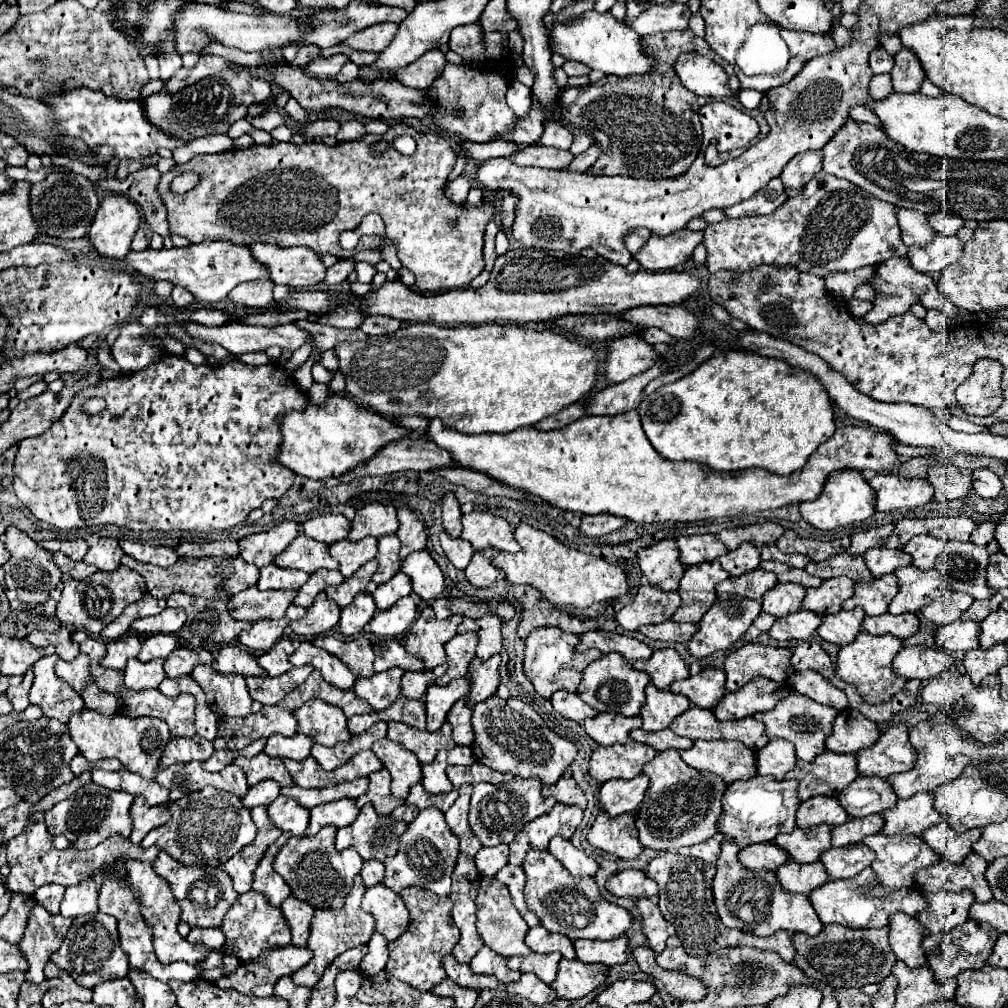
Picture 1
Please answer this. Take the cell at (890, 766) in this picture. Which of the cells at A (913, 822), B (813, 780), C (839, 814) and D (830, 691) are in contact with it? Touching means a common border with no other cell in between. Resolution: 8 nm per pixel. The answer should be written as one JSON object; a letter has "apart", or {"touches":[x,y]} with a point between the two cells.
{"A":"apart","B":{"touches":[855,765]},"C":"apart","D":"apart"}

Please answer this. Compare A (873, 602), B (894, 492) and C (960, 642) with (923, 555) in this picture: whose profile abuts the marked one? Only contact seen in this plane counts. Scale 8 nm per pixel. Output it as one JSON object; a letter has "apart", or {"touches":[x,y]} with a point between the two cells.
{"A":"apart","B":"apart","C":"apart"}

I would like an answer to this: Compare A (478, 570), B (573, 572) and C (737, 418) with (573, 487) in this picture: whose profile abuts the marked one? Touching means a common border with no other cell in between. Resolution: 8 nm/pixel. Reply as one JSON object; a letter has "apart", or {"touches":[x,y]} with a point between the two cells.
{"A":"apart","B":"apart","C":{"touches":[724,470]}}

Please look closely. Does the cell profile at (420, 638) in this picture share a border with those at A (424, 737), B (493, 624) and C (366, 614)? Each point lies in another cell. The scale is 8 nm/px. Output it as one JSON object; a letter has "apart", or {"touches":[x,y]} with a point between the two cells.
{"A":"apart","B":{"touches":[458,625]},"C":"apart"}

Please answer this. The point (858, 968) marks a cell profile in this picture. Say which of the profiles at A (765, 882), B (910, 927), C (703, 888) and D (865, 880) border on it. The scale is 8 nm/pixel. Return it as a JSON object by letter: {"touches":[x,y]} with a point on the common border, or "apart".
{"A":{"touches":[807,934]},"B":{"touches":[889,946]},"C":{"touches":[793,947]},"D":{"touches":[852,927]}}

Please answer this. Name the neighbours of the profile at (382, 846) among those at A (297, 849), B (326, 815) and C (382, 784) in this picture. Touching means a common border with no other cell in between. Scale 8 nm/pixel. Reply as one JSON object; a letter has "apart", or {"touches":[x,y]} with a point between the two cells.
{"A":{"touches":[346,848]},"B":{"touches":[350,823]},"C":{"touches":[376,811]}}

